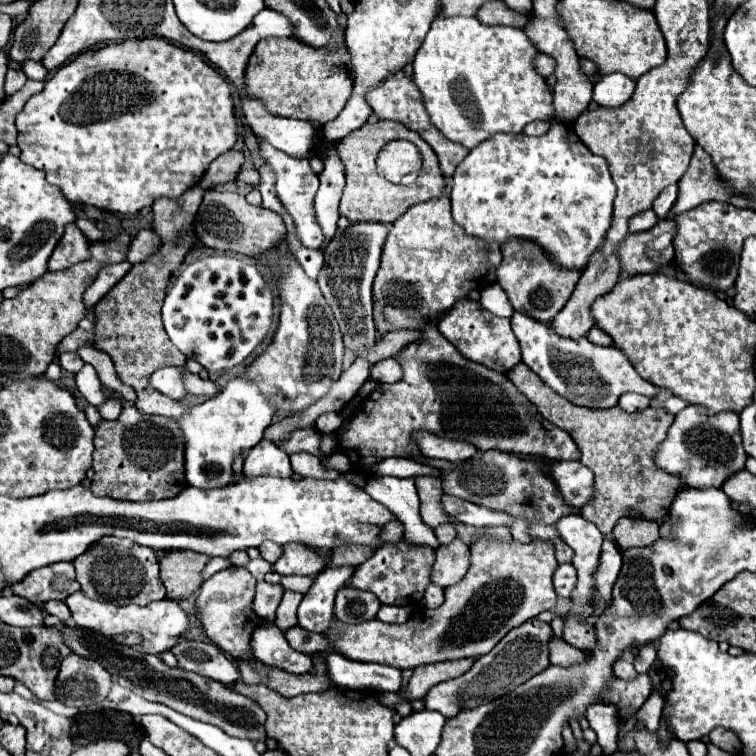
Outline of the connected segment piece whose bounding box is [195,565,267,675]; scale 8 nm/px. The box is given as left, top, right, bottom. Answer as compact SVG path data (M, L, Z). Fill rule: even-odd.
M227 567L219 573L215 573L211 579L203 581L197 597L195 607L199 609L199 623L205 627L207 637L211 643L215 643L223 653L227 653L233 659L245 659L257 669L259 673L267 675L267 665L257 661L251 649L251 635L255 629L259 629L265 621L259 619L253 611L253 597L255 597L255 577L245 567Z

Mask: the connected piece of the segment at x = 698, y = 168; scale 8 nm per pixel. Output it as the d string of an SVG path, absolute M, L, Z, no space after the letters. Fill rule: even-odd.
M697 145L689 167L679 181L679 197L669 215L681 215L707 201L727 201L731 195L735 193L725 189L723 183L717 179L711 157Z

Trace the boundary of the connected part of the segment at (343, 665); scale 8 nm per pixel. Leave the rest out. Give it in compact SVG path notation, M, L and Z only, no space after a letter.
M335 651L325 653L325 663L329 669L329 679L343 689L399 691L403 685L401 669L395 669L389 665L359 663Z

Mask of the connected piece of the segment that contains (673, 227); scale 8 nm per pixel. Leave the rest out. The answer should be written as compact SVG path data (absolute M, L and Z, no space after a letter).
M667 217L661 219L653 229L643 233L629 233L625 241L619 245L619 259L623 265L623 271L629 275L637 273L653 273L661 265L667 265L675 257L673 245L665 247L663 251L653 249L653 239L659 237L663 231L677 231L677 223Z

